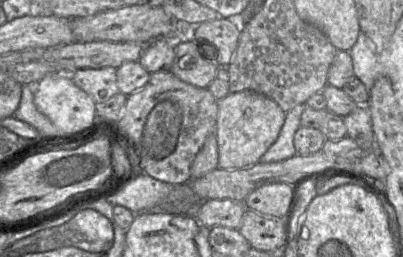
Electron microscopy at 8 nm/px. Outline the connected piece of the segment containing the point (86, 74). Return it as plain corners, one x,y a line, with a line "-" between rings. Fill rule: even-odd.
116,68
79,69
71,74
76,86
86,92
95,104
102,104
120,93
117,86

